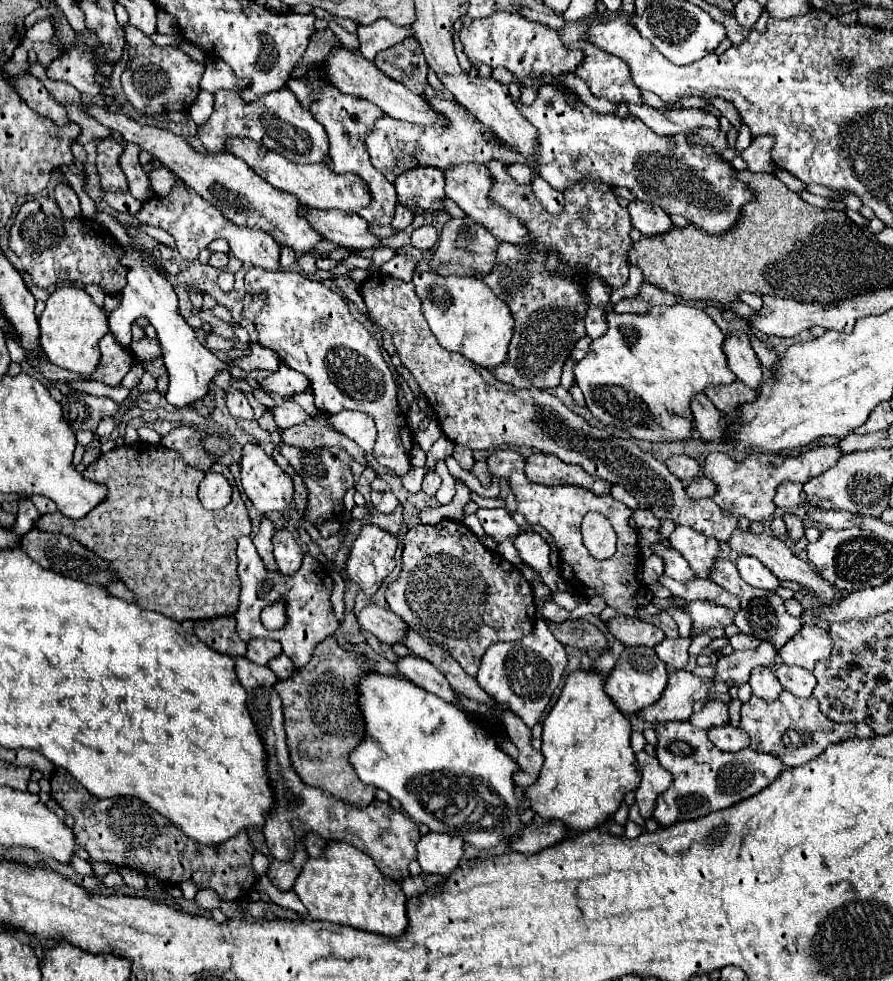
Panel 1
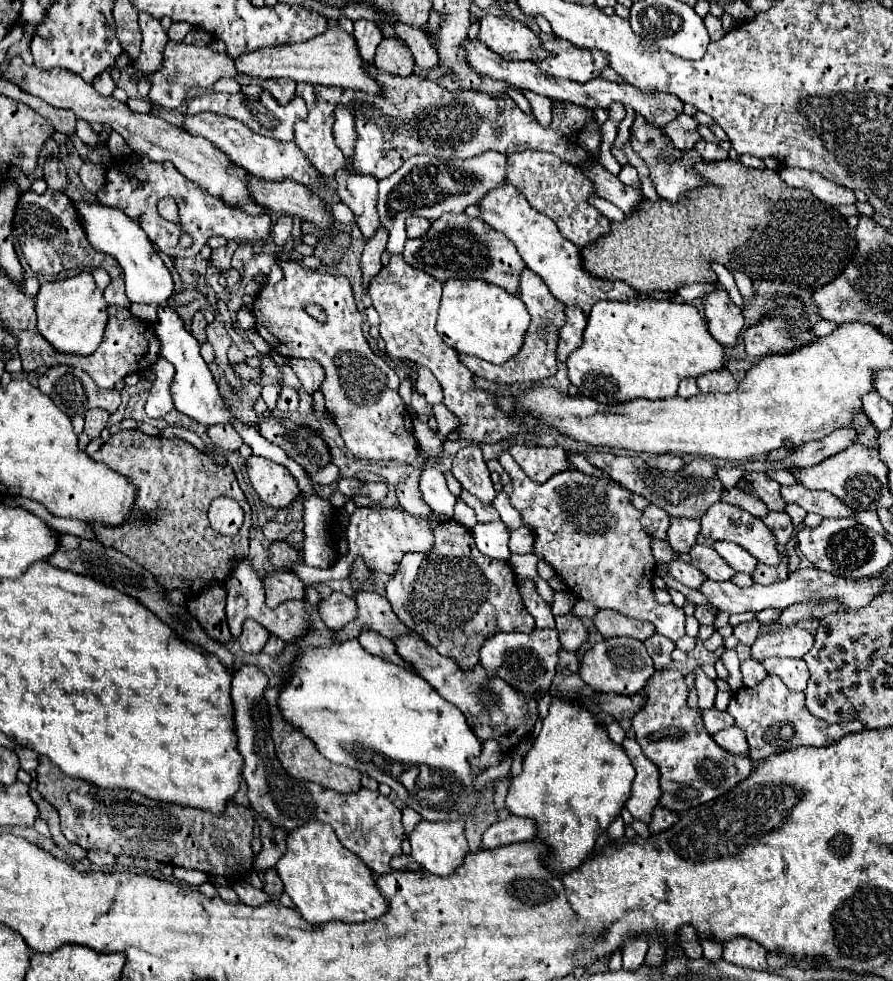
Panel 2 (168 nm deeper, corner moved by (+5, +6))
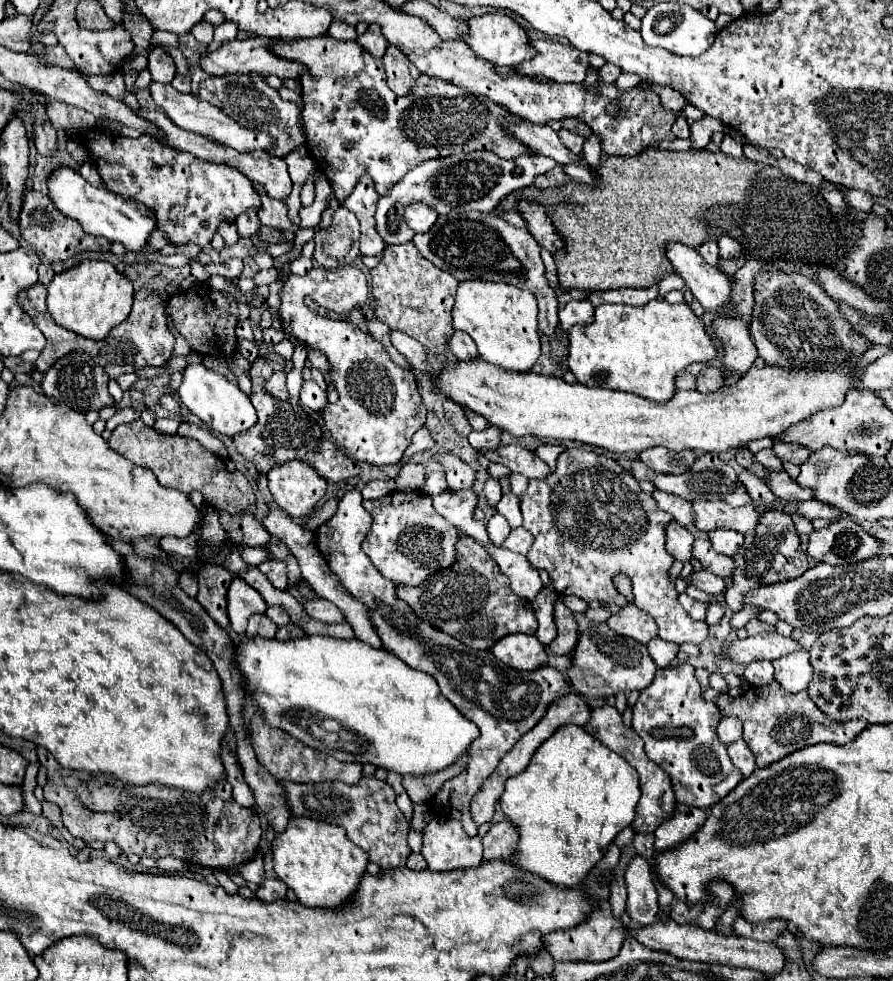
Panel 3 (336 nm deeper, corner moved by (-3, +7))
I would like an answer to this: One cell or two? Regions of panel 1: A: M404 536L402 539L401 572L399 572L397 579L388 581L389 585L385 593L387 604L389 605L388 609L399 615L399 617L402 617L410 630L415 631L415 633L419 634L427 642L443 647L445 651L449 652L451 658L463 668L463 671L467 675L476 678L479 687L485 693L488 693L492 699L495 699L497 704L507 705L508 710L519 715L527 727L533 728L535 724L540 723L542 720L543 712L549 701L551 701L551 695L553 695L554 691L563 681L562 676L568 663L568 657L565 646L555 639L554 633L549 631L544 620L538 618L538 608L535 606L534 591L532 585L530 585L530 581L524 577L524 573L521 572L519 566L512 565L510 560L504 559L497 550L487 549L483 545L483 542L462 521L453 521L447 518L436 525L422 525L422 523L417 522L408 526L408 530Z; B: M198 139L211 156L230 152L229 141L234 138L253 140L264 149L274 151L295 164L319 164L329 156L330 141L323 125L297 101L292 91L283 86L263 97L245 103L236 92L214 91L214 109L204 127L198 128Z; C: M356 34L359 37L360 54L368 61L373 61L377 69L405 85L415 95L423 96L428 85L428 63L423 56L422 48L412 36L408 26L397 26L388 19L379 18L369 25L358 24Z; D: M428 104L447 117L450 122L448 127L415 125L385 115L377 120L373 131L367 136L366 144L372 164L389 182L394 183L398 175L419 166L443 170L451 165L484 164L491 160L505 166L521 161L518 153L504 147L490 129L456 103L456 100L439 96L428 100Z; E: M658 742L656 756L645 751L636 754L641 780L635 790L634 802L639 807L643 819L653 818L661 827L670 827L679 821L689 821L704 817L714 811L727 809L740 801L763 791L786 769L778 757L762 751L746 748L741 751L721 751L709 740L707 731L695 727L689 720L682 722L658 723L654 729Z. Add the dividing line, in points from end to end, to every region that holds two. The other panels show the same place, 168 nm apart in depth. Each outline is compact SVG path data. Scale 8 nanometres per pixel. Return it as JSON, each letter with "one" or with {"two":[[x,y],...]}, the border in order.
{"A":{"two":[[539,619],[532,629],[521,638],[499,641],[492,644],[480,657],[476,677]]},"B":"one","C":{"two":[[411,36],[407,36],[396,44],[380,51],[373,60]]},"D":"one","E":{"two":[[656,755],[656,759],[672,776],[672,780],[655,800],[651,814],[652,817]]}}

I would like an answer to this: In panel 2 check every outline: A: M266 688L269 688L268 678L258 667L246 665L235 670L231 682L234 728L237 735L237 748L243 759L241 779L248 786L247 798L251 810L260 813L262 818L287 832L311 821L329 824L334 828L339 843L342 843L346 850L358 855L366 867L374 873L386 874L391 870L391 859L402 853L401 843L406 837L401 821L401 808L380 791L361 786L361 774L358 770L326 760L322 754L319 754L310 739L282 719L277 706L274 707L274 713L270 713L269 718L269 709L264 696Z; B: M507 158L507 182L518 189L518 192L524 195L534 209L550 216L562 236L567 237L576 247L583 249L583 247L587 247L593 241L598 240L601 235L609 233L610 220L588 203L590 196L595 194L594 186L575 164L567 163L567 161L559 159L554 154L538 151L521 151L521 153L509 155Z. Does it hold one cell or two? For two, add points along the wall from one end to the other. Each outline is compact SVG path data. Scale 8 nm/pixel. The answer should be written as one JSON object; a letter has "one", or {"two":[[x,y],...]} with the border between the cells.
{"A":{"two":[[269,718],[269,737],[274,752],[289,775],[339,792],[354,792],[360,785]]},"B":"one"}

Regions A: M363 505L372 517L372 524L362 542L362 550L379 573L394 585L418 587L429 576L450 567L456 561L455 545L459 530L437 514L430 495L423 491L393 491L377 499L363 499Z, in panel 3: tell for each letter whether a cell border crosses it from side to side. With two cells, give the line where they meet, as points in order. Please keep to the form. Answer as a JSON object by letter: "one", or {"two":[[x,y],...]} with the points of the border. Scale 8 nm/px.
{"A":"one"}

